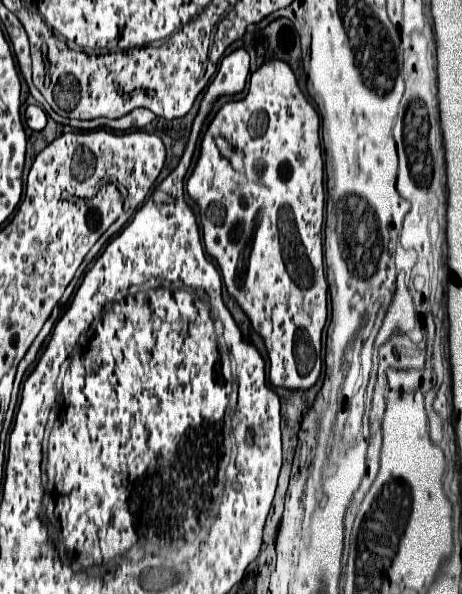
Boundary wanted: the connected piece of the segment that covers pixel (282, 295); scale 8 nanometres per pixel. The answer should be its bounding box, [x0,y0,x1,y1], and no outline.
[186,62,328,390]

